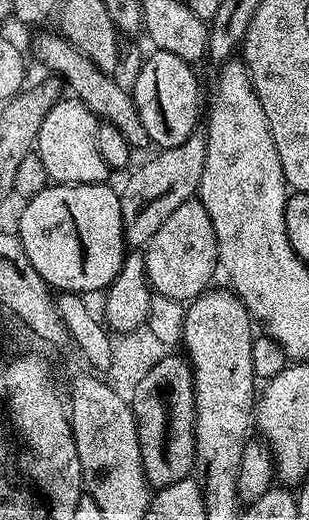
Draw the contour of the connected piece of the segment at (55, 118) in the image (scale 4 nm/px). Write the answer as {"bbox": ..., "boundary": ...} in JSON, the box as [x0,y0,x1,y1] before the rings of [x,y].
{"bbox":[34,97,110,187],"boundary":[[[61,97],[53,102],[46,112],[46,120],[42,120],[42,128],[38,128],[34,152],[42,160],[42,168],[46,168],[49,179],[56,184],[67,184],[76,187],[78,184],[109,181],[110,167],[98,153],[98,128],[100,119],[76,98]]]}

